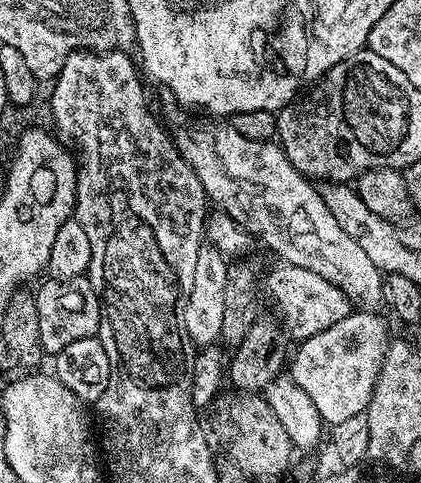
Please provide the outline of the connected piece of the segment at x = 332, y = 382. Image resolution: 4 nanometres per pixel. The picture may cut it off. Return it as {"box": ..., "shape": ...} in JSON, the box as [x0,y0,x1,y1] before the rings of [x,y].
{"box":[291,310,391,425],"shape":[[[373,310],[350,311],[349,316],[335,322],[335,326],[327,326],[327,330],[296,345],[291,379],[311,398],[326,425],[361,416],[369,407],[391,341],[391,334],[377,315]]]}

